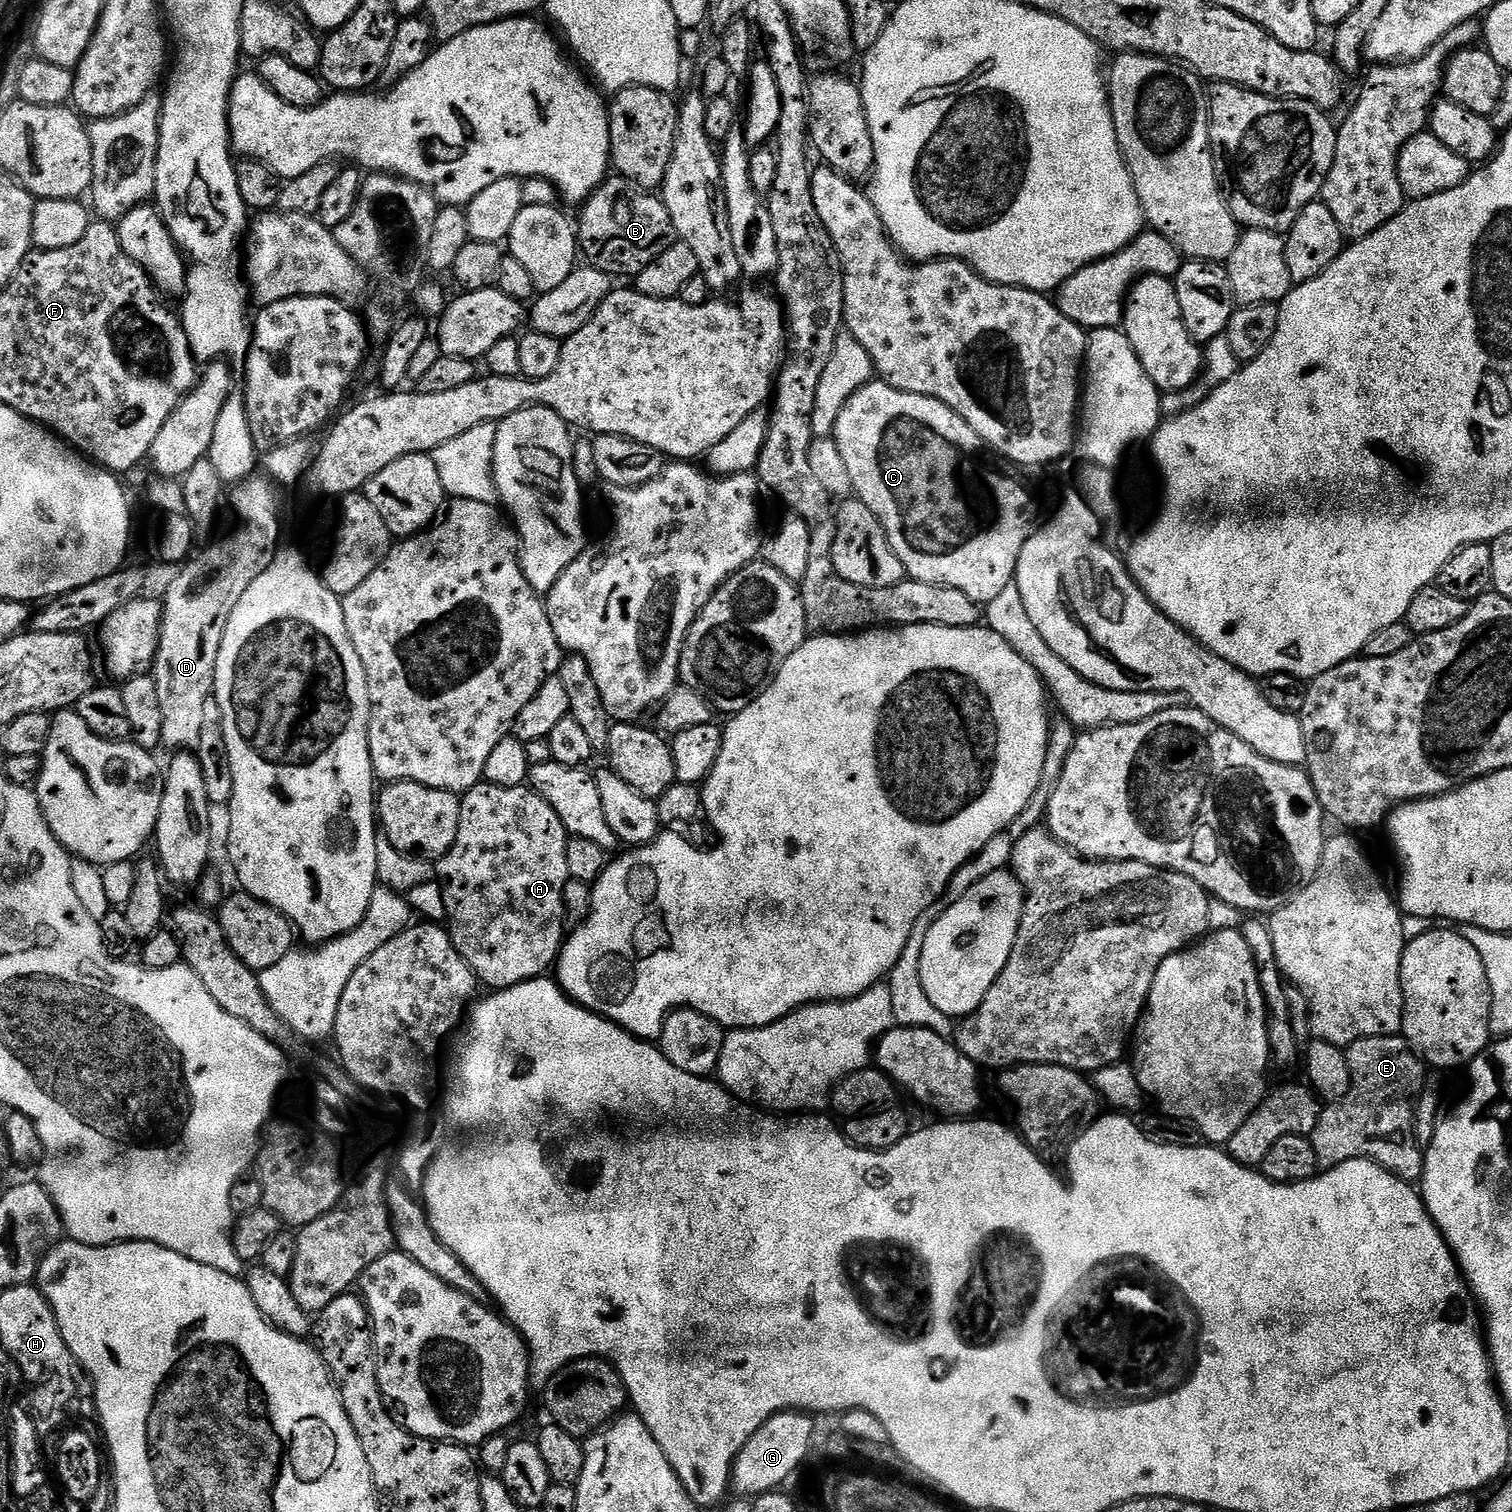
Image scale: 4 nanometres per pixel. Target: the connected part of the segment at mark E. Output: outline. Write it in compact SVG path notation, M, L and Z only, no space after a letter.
M1399 1035L1368 1036L1347 1045L1346 1051L1352 1068L1350 1090L1319 1113L1310 1137L1321 1169L1351 1160L1373 1160L1401 1180L1419 1181L1425 1153L1418 1147L1416 1109L1426 1088L1425 1061Z

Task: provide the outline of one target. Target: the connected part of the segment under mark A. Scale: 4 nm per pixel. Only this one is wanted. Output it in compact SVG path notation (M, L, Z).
M481 782L463 793L458 838L447 854L435 861L434 872L445 899L446 931L454 950L488 990L513 988L543 977L544 971L557 963L566 939L564 891L570 879L566 866L569 839L554 806L531 787L503 788Z

